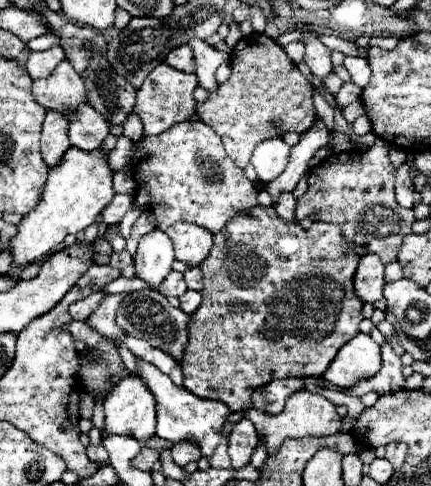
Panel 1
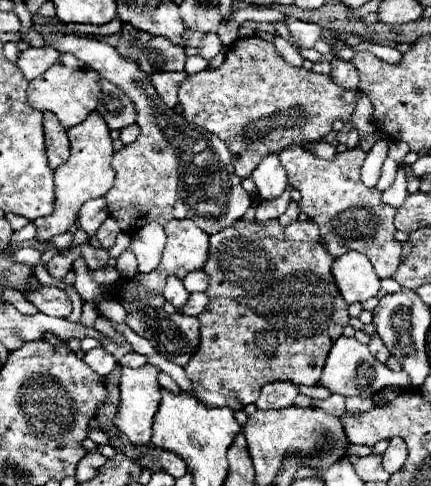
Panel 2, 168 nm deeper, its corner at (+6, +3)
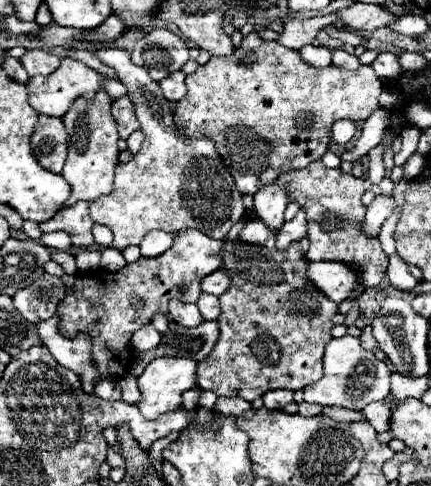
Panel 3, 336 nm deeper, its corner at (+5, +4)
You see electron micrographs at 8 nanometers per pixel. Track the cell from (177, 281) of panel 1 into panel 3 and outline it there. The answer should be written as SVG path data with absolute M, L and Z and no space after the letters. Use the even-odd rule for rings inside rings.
M177 299L169 301L169 315L175 323L183 327L197 327L203 321L199 309L193 303L181 303Z

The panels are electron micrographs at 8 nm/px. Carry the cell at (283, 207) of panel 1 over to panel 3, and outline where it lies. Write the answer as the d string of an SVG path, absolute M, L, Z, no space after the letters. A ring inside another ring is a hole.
M299 209L291 221L283 223L283 227L277 235L277 249L287 249L289 243L299 241L305 235L307 235L307 219L305 219L305 211Z

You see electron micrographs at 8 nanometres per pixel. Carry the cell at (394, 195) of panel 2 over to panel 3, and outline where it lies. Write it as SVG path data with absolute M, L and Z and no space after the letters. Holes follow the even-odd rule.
M377 195L373 199L373 203L367 207L367 215L363 221L363 233L369 235L377 235L383 221L393 213L395 209L395 199L389 195Z

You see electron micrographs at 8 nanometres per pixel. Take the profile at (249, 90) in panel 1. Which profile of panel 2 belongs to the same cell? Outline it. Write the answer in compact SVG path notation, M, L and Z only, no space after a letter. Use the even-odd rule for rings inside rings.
M250 36L236 40L226 50L226 58L218 68L206 68L198 74L188 76L188 80L180 84L178 100L182 106L182 116L188 122L198 124L208 132L216 134L220 140L224 140L224 144L232 154L232 166L236 176L248 178L252 176L256 164L268 154L278 154L290 146L306 146L322 142L332 132L332 124L336 120L342 122L350 120L360 92L362 92L360 88L348 90L338 86L332 80L332 76L322 76L302 66L296 68L286 64L286 60L280 56L280 52L274 48L272 42L266 42L258 36Z

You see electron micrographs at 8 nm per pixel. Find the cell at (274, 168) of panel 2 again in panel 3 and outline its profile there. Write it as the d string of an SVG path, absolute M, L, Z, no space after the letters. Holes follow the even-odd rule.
M269 183L255 193L255 215L263 219L269 227L279 229L283 225L283 213L289 199L285 199L285 191L277 187L277 183Z

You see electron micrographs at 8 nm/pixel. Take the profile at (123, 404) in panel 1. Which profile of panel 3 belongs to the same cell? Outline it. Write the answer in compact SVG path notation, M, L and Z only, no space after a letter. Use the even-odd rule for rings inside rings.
M161 357L161 359L153 359L141 377L137 377L137 385L141 391L141 399L137 401L137 409L141 411L141 415L149 421L177 411L181 407L181 393L187 389L193 389L197 385L195 379L195 367L197 361L189 359L189 357Z

